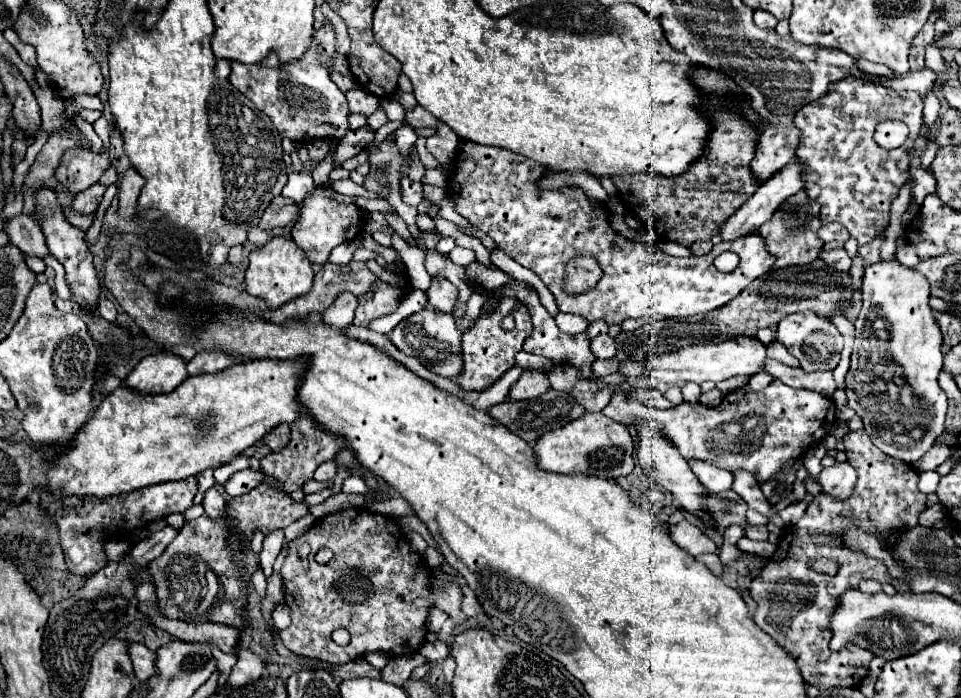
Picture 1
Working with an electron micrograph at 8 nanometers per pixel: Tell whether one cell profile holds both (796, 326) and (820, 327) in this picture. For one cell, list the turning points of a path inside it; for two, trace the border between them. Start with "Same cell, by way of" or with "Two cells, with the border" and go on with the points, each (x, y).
Same cell, by way of (794, 331), (808, 327)

